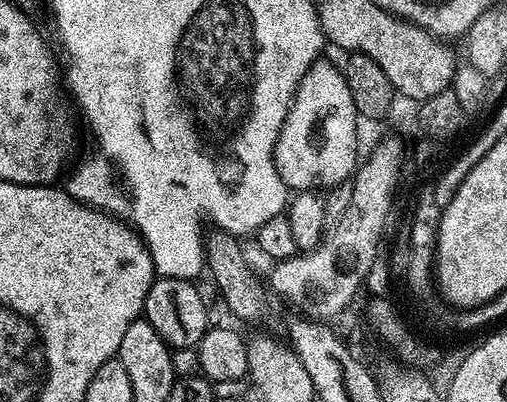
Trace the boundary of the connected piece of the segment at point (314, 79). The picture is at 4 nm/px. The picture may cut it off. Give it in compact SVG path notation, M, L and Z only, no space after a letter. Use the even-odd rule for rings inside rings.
M324 61L313 62L296 85L296 97L276 141L276 170L292 192L312 192L315 186L347 183L358 166L354 96L350 96L343 69Z

